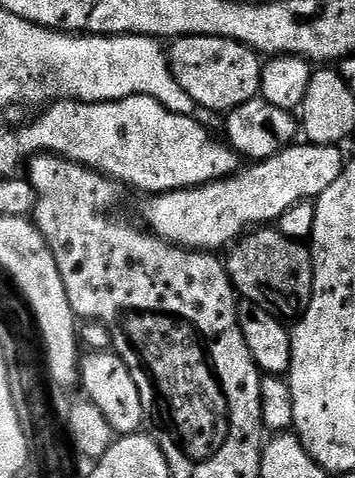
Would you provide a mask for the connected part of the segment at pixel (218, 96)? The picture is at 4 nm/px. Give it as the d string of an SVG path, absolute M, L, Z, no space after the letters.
M180 36L169 45L168 59L176 82L199 109L225 114L261 93L263 61L247 44L219 36Z

